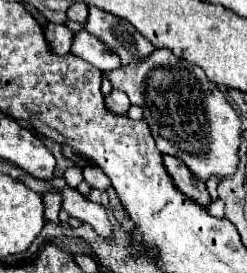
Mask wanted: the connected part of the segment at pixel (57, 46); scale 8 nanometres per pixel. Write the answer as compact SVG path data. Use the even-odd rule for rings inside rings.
M49 22L49 24L45 26L45 38L47 38L51 50L57 52L59 56L71 52L73 32L71 32L65 24L51 24L51 22Z

